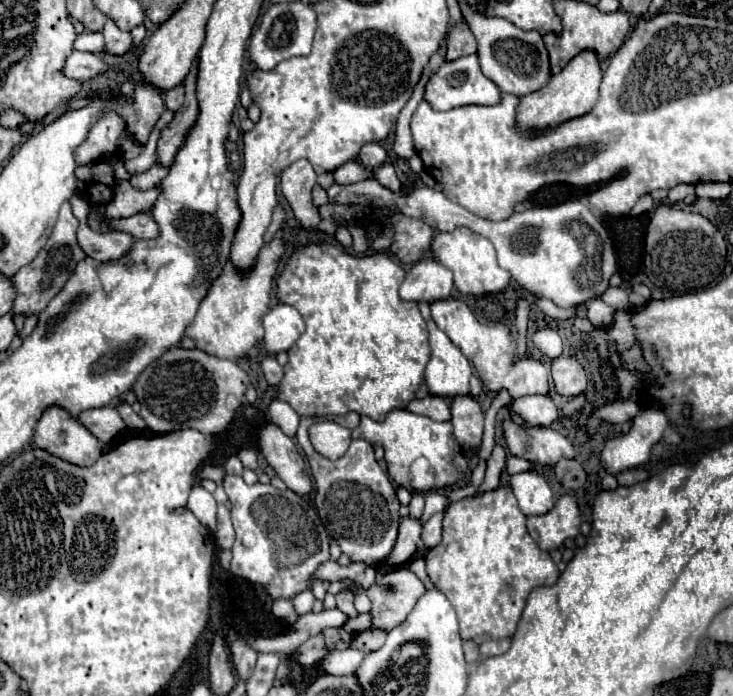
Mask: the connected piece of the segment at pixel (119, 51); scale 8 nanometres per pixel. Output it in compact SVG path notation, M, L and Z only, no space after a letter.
M112 19L106 21L102 35L104 35L104 53L106 55L124 55L132 47L130 33L120 31Z

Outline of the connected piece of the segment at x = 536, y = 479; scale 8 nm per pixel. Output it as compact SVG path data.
M524 471L512 475L510 485L524 515L544 515L552 509L552 489L542 473Z

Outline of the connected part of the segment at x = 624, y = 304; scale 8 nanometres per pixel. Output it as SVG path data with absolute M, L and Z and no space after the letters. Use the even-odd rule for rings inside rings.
M608 287L602 295L602 299L612 305L618 311L630 311L630 301L628 301L628 293L620 287Z

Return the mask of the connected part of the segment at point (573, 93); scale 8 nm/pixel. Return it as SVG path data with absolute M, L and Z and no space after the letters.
M582 51L558 75L554 75L544 89L530 93L526 97L520 97L518 113L516 113L516 127L522 133L532 135L536 131L544 131L552 125L560 125L564 121L582 117L584 113L590 113L598 99L600 81L602 81L600 61L596 59L596 55L592 51Z

